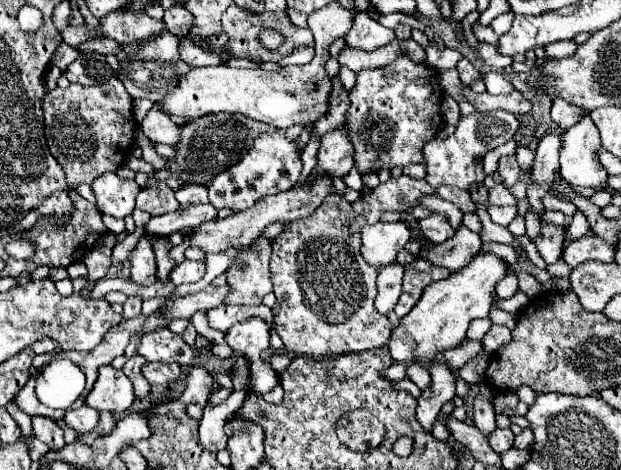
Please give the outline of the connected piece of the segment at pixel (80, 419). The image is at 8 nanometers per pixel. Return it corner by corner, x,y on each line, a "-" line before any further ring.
84,404
78,410
68,410
64,414
64,420
76,432
88,432
88,430
92,430
98,424
98,416
100,416
100,412
96,408
90,408
90,406

